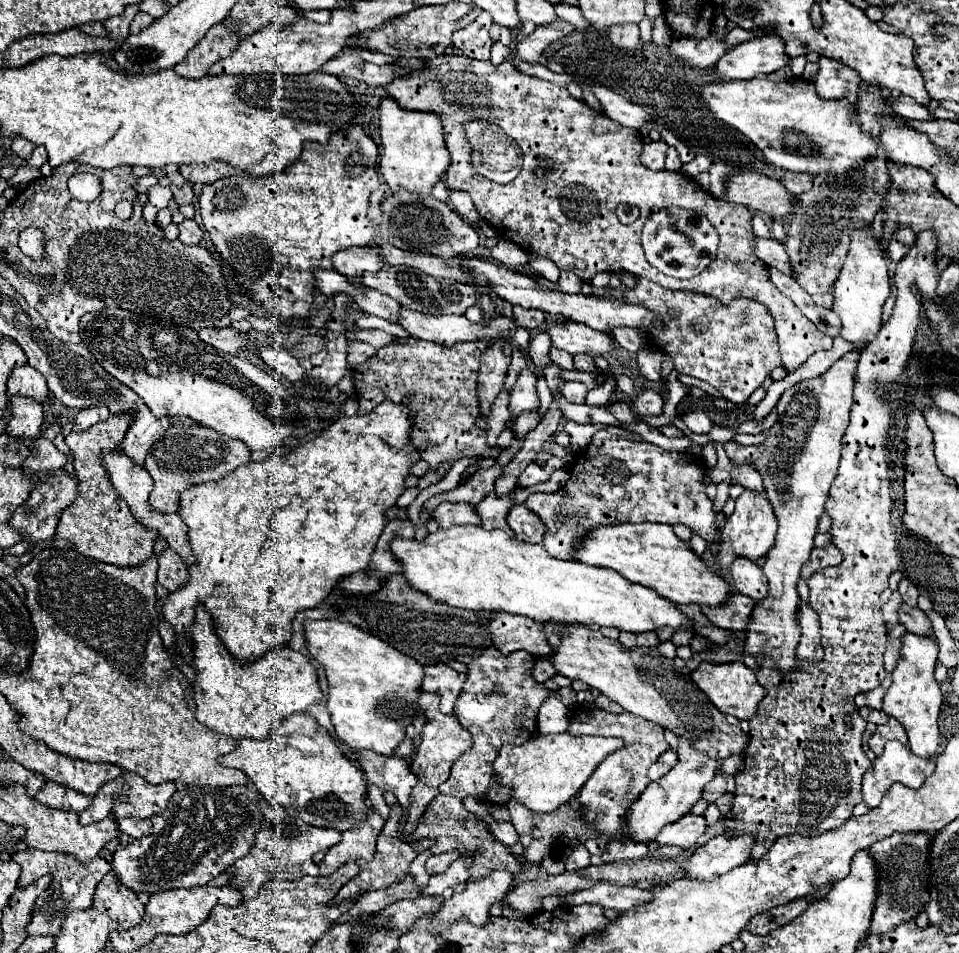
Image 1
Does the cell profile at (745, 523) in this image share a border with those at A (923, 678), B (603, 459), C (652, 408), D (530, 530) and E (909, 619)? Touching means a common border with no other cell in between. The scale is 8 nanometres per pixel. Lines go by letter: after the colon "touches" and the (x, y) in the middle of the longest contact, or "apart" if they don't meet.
A: apart
B: touches (720, 535)
C: apart
D: apart
E: apart

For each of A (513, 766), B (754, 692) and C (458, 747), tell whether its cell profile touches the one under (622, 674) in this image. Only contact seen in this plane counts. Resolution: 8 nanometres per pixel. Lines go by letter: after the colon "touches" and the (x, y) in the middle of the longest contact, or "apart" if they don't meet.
A: apart
B: touches (705, 694)
C: apart

